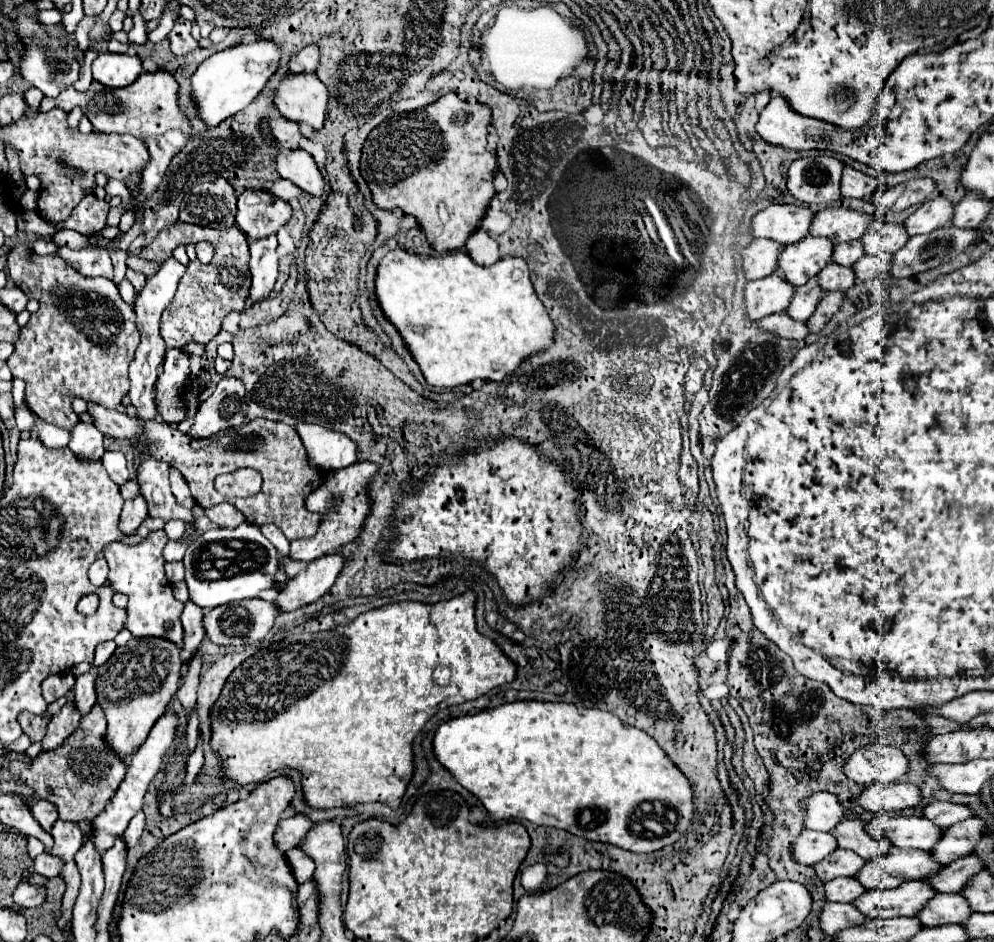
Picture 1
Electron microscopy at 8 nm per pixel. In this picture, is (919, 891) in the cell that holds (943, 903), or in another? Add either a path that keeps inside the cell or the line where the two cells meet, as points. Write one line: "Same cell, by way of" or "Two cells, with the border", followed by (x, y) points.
Two cells, with the border (918, 917), (918, 914), (922, 910), (924, 910), (924, 908), (926, 908), (926, 904), (930, 902), (932, 898), (935, 898), (939, 893)

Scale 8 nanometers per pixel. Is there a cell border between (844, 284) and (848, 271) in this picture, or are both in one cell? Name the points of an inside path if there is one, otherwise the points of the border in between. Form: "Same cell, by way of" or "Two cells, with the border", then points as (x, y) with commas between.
Same cell, by way of (848, 278)

